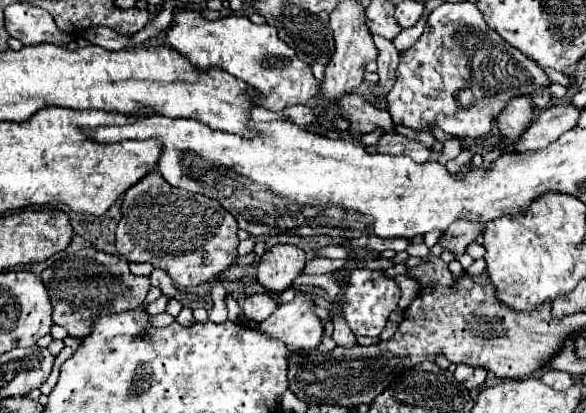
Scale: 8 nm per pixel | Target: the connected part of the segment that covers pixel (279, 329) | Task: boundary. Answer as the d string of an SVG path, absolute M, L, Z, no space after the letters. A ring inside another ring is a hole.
M296 296L292 302L280 304L260 324L260 330L284 340L288 350L312 350L324 334L324 324L314 314L314 306L310 296Z

